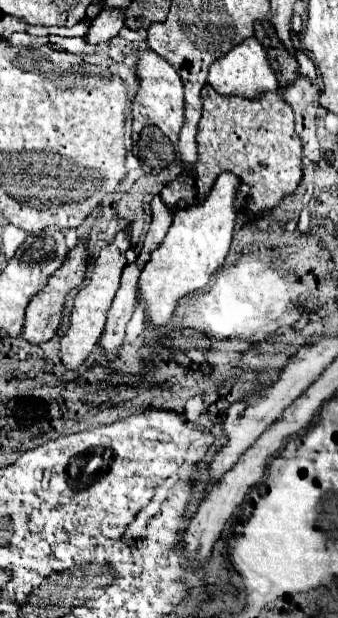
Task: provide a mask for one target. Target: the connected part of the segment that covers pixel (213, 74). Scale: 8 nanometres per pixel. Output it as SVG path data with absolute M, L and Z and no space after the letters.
M250 37L242 45L234 47L228 55L218 59L208 73L208 83L220 93L220 95L238 95L244 99L258 99L266 91L276 91L276 75L272 73L272 67L268 63L266 49L258 43L258 39Z

